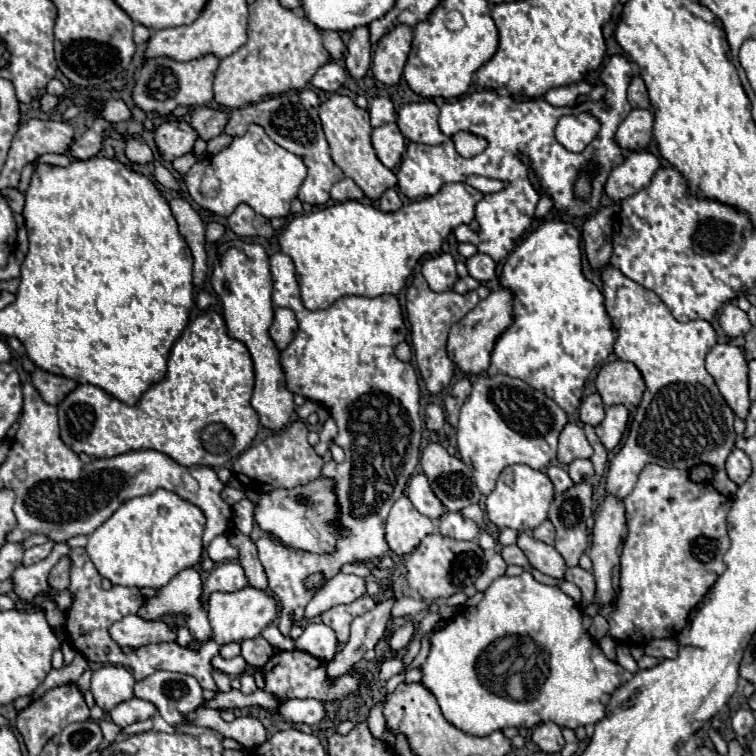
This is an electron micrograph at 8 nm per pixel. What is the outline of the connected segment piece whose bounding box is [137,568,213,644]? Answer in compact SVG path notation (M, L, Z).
M185 568L177 576L173 576L167 586L159 588L153 598L147 598L143 602L143 606L139 608L137 616L141 616L143 620L161 620L163 616L183 614L185 616L185 628L191 632L193 640L197 640L199 644L205 644L213 636L211 624L207 618L207 610L209 610L209 602L203 600L203 582L201 582L199 572L195 568Z

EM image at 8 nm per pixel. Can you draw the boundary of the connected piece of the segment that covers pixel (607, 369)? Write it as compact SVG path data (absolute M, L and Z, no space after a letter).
M623 360L605 364L595 378L595 386L605 406L623 404L631 414L637 410L645 392L645 382L637 366Z

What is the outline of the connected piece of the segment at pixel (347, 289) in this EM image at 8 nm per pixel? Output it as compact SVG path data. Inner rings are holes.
M445 184L435 196L413 200L399 208L397 212L381 212L373 206L365 206L356 200L327 206L313 214L295 216L283 232L279 234L279 248L287 254L297 270L297 280L301 288L301 298L307 310L329 308L335 300L343 296L367 296L377 298L381 294L399 294L407 284L415 264L421 256L441 250L445 236L459 224L469 224L473 220L473 210L483 194L469 184Z

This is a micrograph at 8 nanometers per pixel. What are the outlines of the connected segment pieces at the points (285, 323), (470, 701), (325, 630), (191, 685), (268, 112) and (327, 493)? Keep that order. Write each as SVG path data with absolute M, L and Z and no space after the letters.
M275 308L275 320L271 326L271 338L277 344L279 350L283 350L297 332L297 320L295 314L289 308Z
M523 572L515 578L497 578L475 608L461 610L445 628L431 632L421 682L437 696L443 716L455 728L473 736L489 736L507 726L533 728L541 722L555 722L573 730L595 724L603 720L605 704L621 684L621 674L623 668L607 660L583 628L581 610L575 600L557 586L545 586L531 572Z
M311 622L303 630L303 634L295 640L295 646L297 646L297 650L303 650L303 652L315 656L321 662L329 662L329 660L333 660L333 656L337 652L337 638L335 638L335 632L327 624Z
M153 672L135 684L135 696L151 702L169 724L187 724L185 714L203 706L203 690L193 676L181 672Z
M311 88L297 90L297 92L289 90L281 96L271 96L267 100L257 102L257 104L249 104L245 108L231 110L231 118L229 118L225 132L231 134L231 136L243 136L251 124L263 126L265 134L271 136L273 142L277 142L279 146L283 146L285 150L289 150L293 154L299 154L309 168L309 174L307 174L303 186L299 188L299 200L309 202L313 206L323 206L331 200L331 196L329 196L331 186L335 182L343 180L345 176L335 166L335 162L331 160L329 146L327 146L317 110L319 110L319 96Z
M319 476L303 486L277 488L265 492L259 496L255 504L253 518L263 532L277 538L287 548L295 548L311 554L333 554L335 542L341 538L335 480Z

